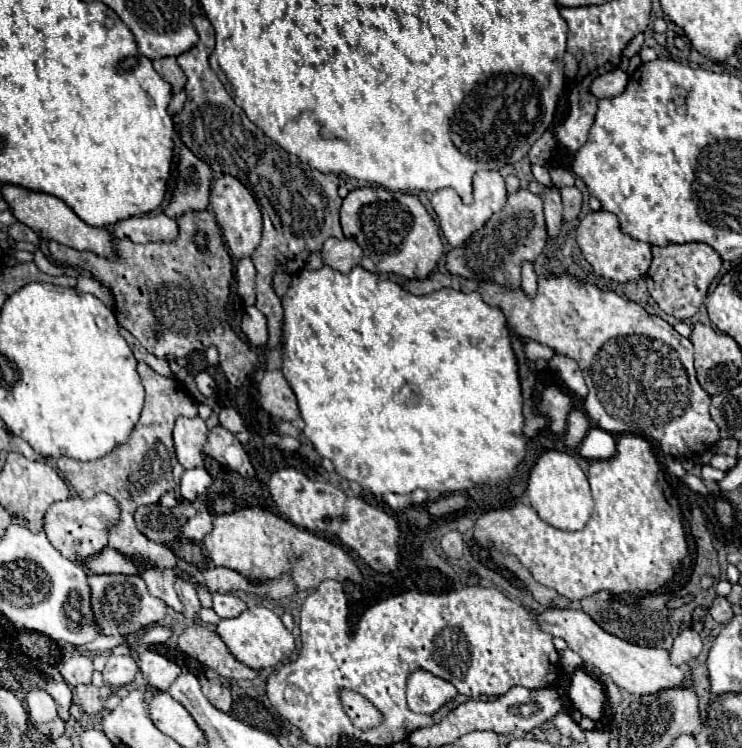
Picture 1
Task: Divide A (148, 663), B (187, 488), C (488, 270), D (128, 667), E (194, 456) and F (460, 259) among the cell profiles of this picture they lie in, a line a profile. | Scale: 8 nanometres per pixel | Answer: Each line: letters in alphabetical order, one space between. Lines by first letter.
A
B
C F
D
E

